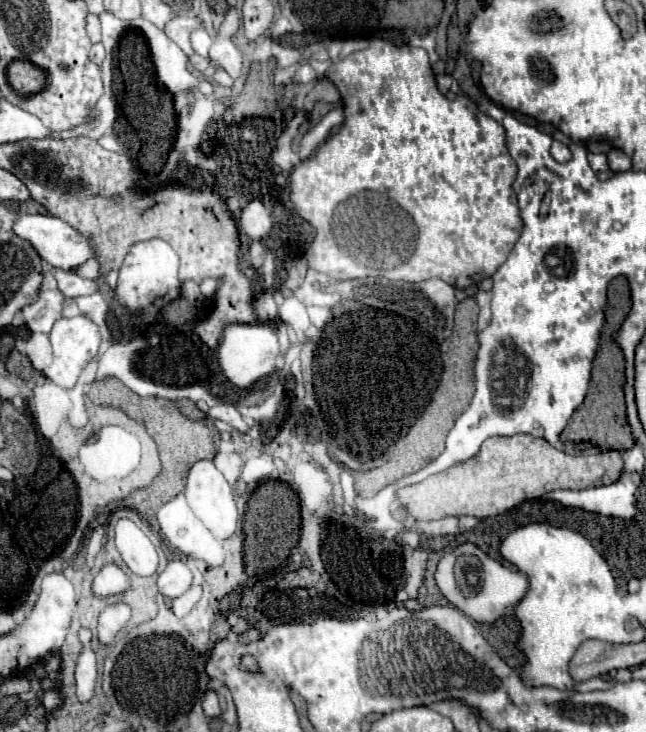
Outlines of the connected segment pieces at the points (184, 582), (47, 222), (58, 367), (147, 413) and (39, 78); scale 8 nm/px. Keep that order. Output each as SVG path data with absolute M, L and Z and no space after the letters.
M171 559L163 569L163 573L159 575L159 591L165 597L175 599L191 587L191 581L193 581L193 573L189 571L187 563L181 559Z
M21 215L21 217L17 217L13 231L21 239L29 241L37 249L37 253L41 255L43 261L47 261L51 267L63 269L67 273L75 273L77 267L81 267L83 263L87 263L93 257L93 249L91 249L87 237L83 237L77 229L67 225L65 221L51 217L51 215Z
M77 315L73 319L59 319L53 325L53 331L51 331L49 339L51 339L51 347L53 347L53 361L51 361L49 367L43 369L43 373L55 385L69 389L69 387L73 387L77 383L77 379L79 379L81 371L85 369L85 365L99 351L99 343L101 343L99 327L87 315Z
M113 377L103 379L103 381L93 381L91 389L89 389L89 399L97 405L117 407L123 413L127 413L131 419L139 421L147 429L147 433L155 439L155 443L159 447L159 457L161 457L161 463L163 463L163 471L155 477L155 481L149 487L139 489L139 491L131 493L131 497L125 497L121 501L123 507L131 507L131 509L139 511L141 517L145 517L145 519L151 519L163 503L167 503L169 499L173 499L177 493L181 493L185 489L187 471L195 461L213 459L215 453L217 453L217 447L215 447L213 437L211 437L211 429L207 427L205 419L199 419L199 421L187 419L179 411L179 407L169 399L139 397L133 391L129 391L119 379L113 379Z
M13 61L9 65L7 75L9 75L11 87L17 93L21 93L21 95L37 93L45 85L45 73L43 73L43 69L31 65L29 61Z

